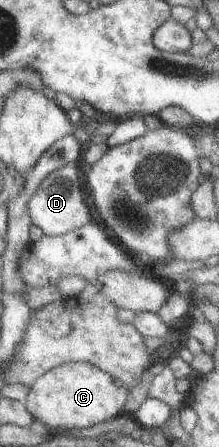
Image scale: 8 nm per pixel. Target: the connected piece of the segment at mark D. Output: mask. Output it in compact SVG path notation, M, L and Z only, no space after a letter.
M66 164L46 174L35 187L33 194L26 204L29 220L43 235L60 235L91 220L88 207L82 201L80 185L78 184L78 171L75 164Z

